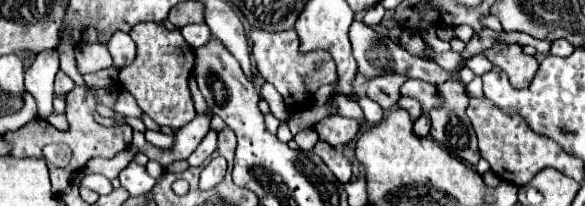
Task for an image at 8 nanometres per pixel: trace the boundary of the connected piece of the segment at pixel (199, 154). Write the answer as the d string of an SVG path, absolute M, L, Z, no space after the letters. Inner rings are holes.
M210 129L208 135L204 137L204 141L198 145L198 149L188 157L188 163L200 167L216 151L216 143L218 143L218 133L214 129Z

